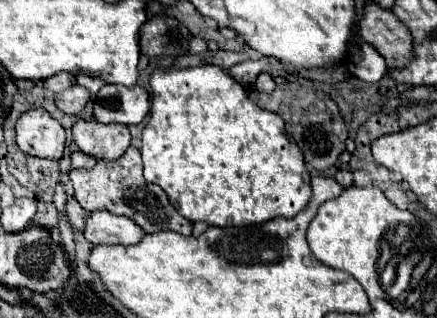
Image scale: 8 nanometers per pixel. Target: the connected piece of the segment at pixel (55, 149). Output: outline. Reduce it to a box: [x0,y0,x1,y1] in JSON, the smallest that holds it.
[16,108,64,160]

